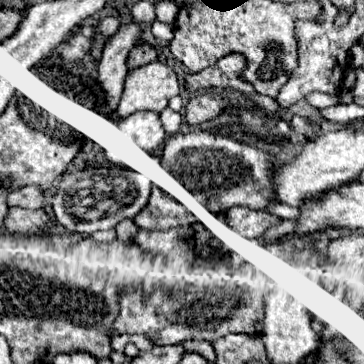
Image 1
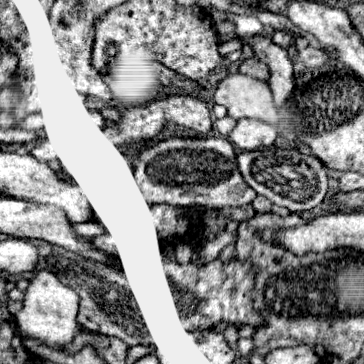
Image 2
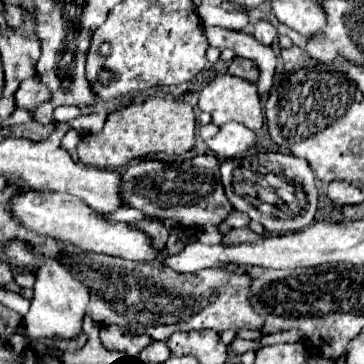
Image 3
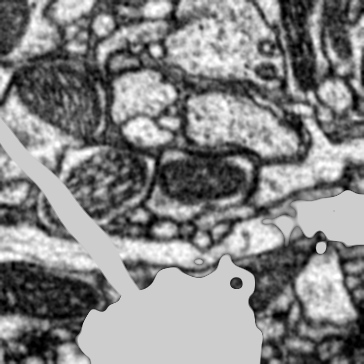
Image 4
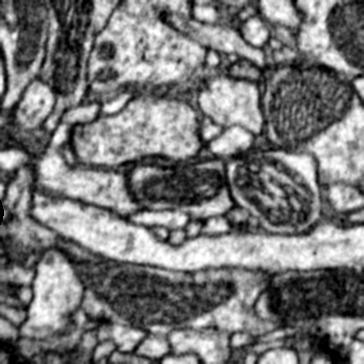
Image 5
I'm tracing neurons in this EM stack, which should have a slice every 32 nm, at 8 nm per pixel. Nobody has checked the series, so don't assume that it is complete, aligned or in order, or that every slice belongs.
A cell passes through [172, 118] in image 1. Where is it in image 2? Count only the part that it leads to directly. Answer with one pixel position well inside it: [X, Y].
[226, 126]

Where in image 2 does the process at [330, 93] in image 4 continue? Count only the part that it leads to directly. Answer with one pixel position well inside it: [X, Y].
[8, 97]

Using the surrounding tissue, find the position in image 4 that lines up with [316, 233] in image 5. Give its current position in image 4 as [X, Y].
[36, 230]

